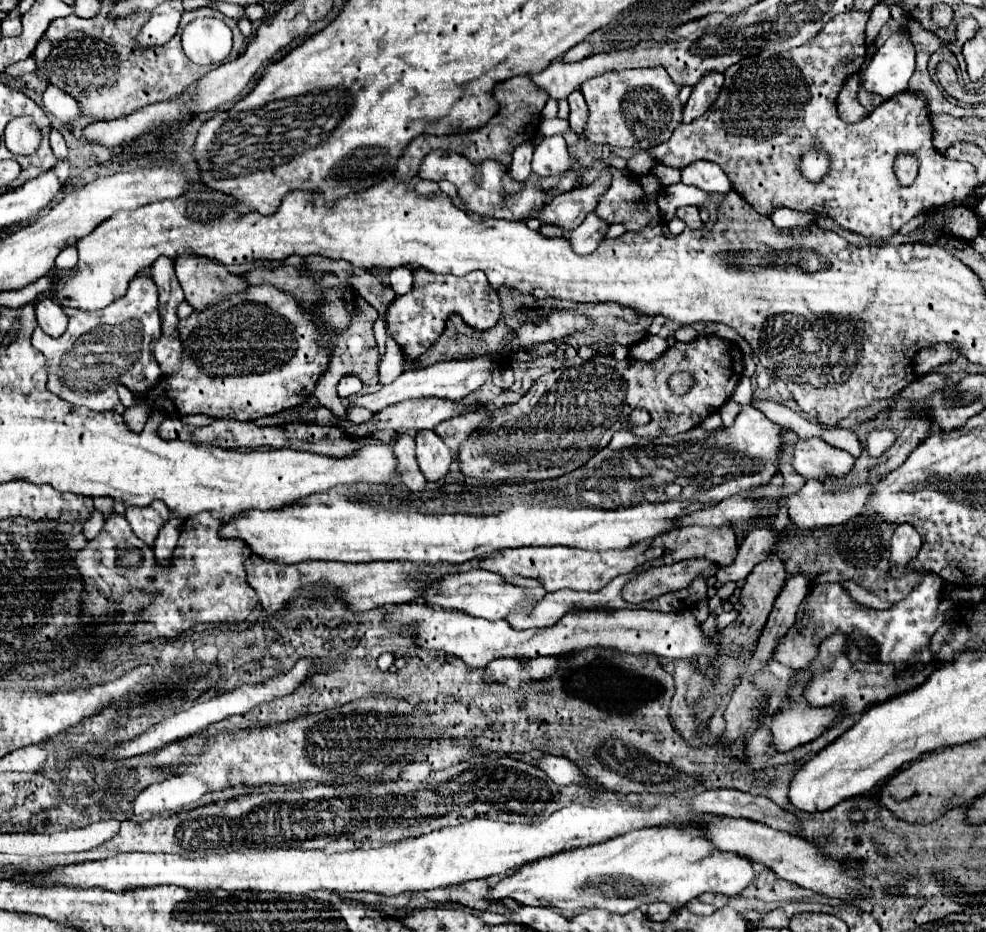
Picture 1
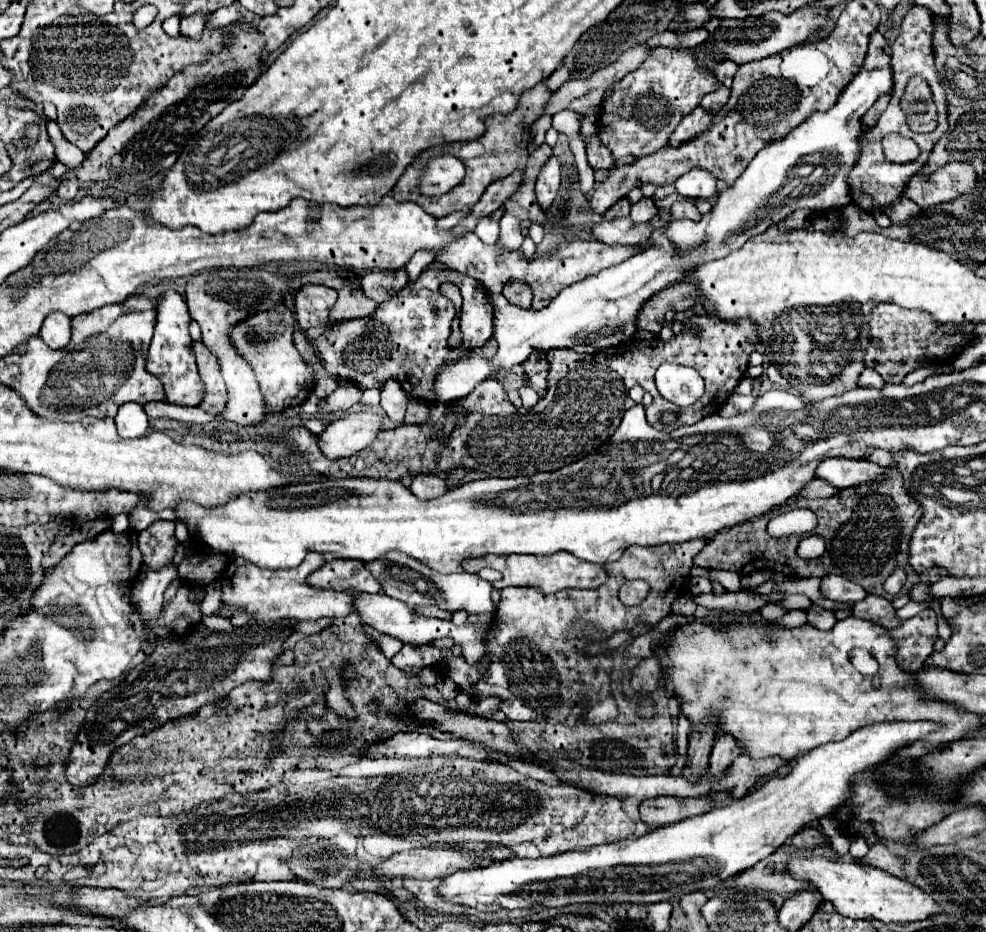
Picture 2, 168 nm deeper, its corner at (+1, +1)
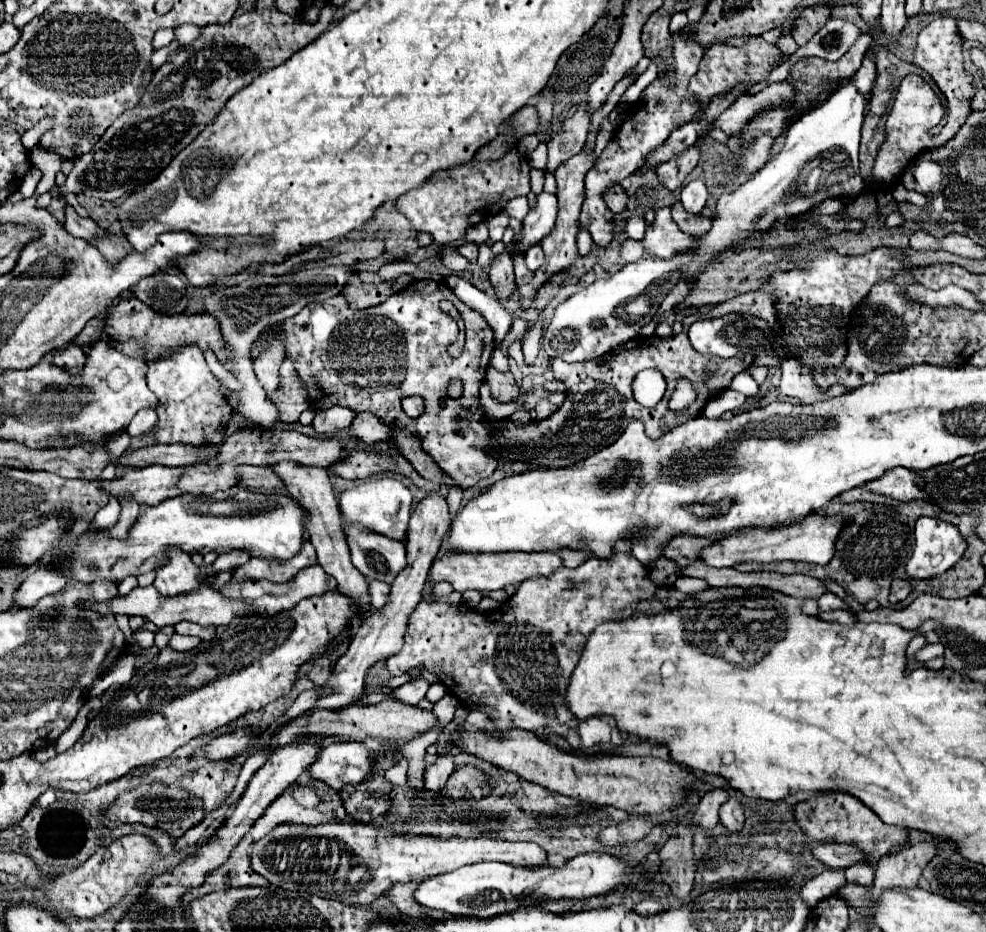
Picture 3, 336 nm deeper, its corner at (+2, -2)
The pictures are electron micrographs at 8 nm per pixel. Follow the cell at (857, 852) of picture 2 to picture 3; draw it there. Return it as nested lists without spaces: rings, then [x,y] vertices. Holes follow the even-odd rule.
[[[852,865],[846,871],[848,883],[858,883],[858,885],[872,885],[874,879],[874,867],[872,865]]]

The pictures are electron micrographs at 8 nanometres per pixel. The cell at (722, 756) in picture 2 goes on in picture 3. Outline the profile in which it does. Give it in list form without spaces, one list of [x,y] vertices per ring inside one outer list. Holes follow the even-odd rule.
[[[714,787],[714,789],[706,791],[704,797],[700,799],[698,807],[694,809],[694,823],[702,825],[708,831],[714,829],[720,823],[718,809],[726,799],[728,799],[728,789],[724,789],[724,787]]]

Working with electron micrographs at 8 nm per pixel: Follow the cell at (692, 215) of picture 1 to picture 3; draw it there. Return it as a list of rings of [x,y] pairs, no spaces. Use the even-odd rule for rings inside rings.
[[[680,201],[672,205],[672,219],[676,221],[676,225],[688,233],[688,235],[702,235],[710,229],[710,219],[708,217],[702,217],[702,215],[692,215],[688,213]]]

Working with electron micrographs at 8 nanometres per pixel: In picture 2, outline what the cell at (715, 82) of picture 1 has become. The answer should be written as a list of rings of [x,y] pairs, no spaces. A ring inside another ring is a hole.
[[[699,106],[689,116],[685,116],[681,120],[681,124],[677,126],[677,130],[669,138],[669,146],[673,146],[673,148],[683,146],[683,142],[689,142],[691,138],[697,138],[703,130],[709,130],[709,126],[711,126],[711,116],[709,116],[709,112],[705,112]]]

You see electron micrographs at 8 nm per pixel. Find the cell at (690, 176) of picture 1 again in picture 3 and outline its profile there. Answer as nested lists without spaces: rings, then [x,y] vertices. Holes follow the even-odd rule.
[[[698,179],[690,181],[680,191],[680,201],[682,201],[684,209],[688,209],[688,213],[694,213],[694,215],[698,215],[700,209],[706,205],[706,197],[708,197],[706,185]]]

